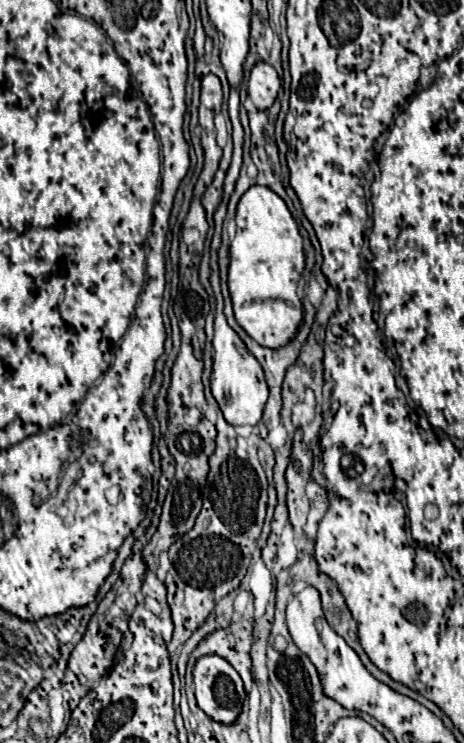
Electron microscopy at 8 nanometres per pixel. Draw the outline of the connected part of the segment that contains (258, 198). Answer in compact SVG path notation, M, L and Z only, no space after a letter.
M250 186L236 206L236 236L230 242L228 288L236 322L266 348L278 348L294 338L302 320L298 282L304 270L304 250L298 224L286 202L268 186Z

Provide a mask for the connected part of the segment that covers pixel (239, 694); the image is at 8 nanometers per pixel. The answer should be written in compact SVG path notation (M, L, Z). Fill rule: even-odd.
M208 654L208 656L200 656L196 660L194 666L194 686L196 686L196 700L198 706L216 722L234 722L240 714L242 708L242 700L244 700L244 688L242 688L242 680L238 676L238 672L220 656L216 654Z

